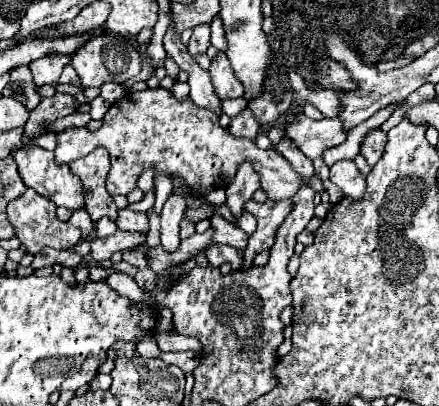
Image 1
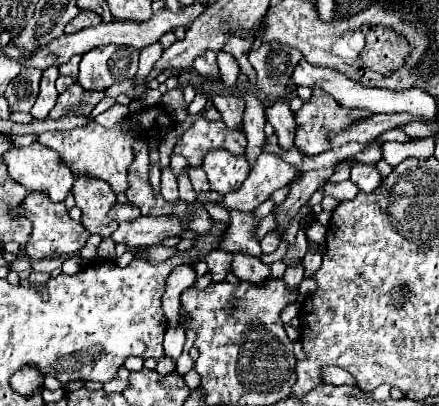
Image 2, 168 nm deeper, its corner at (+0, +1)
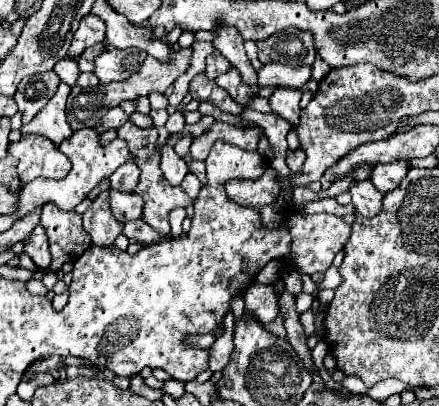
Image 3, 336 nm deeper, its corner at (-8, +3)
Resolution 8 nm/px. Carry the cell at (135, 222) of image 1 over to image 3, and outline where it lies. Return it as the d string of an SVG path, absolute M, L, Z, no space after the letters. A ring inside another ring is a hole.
M110 190L110 208L112 208L112 214L116 216L116 220L124 224L128 220L136 220L142 216L144 200L140 200L140 196L136 192Z

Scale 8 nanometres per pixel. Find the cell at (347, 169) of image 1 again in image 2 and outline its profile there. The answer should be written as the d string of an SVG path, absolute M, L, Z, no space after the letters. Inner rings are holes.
M352 166L350 180L362 192L374 192L382 182L382 174L376 170L376 166Z

